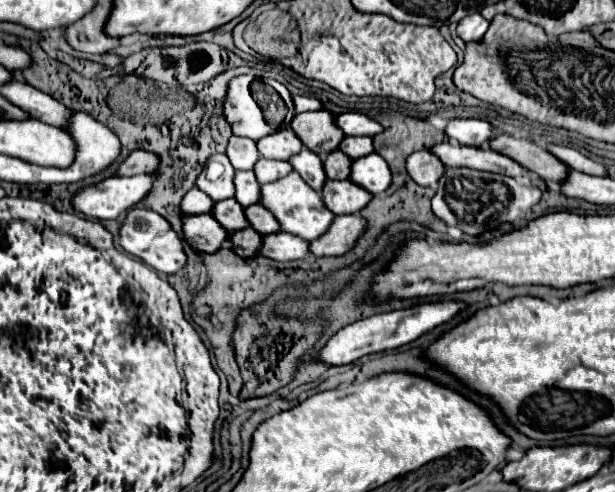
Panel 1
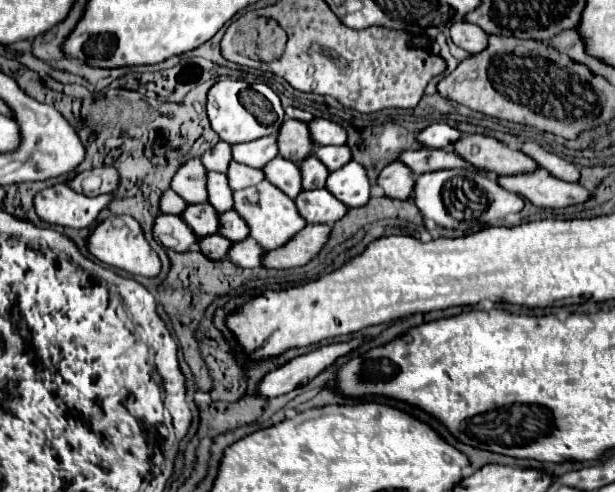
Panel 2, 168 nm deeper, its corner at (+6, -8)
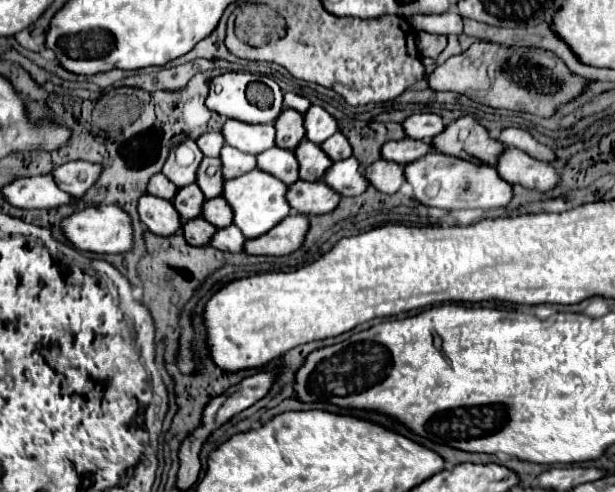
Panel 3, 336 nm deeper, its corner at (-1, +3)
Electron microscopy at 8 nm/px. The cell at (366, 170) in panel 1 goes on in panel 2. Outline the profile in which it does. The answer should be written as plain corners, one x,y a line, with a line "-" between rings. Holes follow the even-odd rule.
350,160
340,170
334,170
328,176
326,188
348,208
364,206
370,200
370,180
362,164

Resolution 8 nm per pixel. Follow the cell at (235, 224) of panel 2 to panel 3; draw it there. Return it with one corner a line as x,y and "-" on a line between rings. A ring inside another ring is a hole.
223,197
205,199
203,207
201,207
201,215
205,221
209,221
215,227
231,225
231,219
233,219
233,211
229,209
229,205
225,205

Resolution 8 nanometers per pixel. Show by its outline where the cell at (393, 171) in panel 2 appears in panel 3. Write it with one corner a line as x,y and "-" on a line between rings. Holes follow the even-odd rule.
379,159
375,163
371,163
365,171
363,171
363,177
369,181
371,187
375,187
379,193
385,193
385,195
391,195
391,193
397,193
399,187
405,183
405,177
401,173
401,165
393,163
393,161
385,161
385,159

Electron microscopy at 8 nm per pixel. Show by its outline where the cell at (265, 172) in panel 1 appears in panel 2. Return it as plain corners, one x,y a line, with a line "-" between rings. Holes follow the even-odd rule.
230,164
230,172
228,172
228,180
230,180
230,186
234,190
242,190
242,188
248,188
248,186
254,186
254,184
260,184
264,180
264,172
258,170
258,168
250,168
246,164

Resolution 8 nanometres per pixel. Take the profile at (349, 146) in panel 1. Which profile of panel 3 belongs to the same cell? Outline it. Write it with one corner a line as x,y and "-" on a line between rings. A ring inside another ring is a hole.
341,133
331,135
331,137
325,139
319,147
323,149
323,153
325,153
331,161
341,161
341,159
351,157
351,145
349,145
349,141
347,141

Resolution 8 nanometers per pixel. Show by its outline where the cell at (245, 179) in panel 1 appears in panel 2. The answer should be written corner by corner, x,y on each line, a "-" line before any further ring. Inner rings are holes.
208,172
208,188
210,188
210,204
222,214
234,208
234,190
228,184
228,176
220,172

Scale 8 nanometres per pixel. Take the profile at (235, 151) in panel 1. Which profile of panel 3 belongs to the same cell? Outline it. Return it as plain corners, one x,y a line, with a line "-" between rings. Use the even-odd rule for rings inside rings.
203,133
199,139
197,139
197,147
201,149
201,153
205,157
217,157
217,153
221,151
221,145
223,145
223,137
221,133

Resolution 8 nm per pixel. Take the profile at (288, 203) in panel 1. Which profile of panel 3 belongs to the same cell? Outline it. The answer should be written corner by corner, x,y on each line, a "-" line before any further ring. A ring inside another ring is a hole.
253,169
231,181
229,179
223,181
221,195
233,209
233,225
237,225
241,233
249,239
249,237
259,237
261,233
267,233
269,229
273,229
273,225
277,225
277,221
283,221
291,213
285,201
285,189
287,185
283,181
277,181
273,175
261,169

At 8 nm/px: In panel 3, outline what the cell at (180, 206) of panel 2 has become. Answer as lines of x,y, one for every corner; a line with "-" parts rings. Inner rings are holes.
157,173
157,175
153,175
149,179
149,185
147,185
149,195
161,197
161,199
173,199
175,191
177,191
177,187
163,173

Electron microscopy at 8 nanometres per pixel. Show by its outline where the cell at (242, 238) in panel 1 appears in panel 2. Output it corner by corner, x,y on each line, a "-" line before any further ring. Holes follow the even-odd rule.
214,234
214,236
206,236
206,238
200,238
200,248
202,252
210,258
210,260
222,260
228,256
230,248
232,248
232,242
226,240
224,236
220,234

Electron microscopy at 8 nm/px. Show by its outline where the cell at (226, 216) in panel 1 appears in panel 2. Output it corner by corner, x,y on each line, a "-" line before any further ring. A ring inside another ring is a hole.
190,204
182,214
182,220
194,230
198,238
216,234
220,228
220,214
210,204

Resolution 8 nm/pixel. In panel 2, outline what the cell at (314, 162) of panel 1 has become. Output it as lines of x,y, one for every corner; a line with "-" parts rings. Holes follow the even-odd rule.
276,156
274,160
270,160
270,164
266,164
264,172
272,184
282,188
282,192
286,192
292,198
296,198
304,190
300,166
282,156

